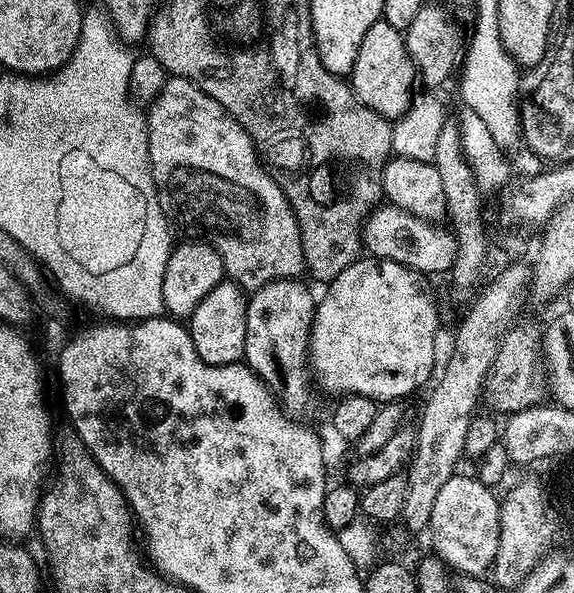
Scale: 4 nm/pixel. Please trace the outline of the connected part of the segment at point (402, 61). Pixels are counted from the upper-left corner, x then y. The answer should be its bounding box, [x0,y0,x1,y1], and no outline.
[348,20,416,120]

